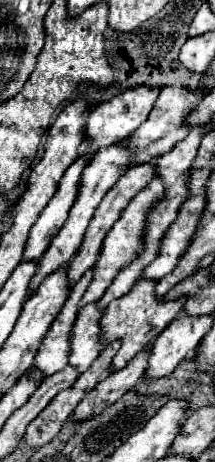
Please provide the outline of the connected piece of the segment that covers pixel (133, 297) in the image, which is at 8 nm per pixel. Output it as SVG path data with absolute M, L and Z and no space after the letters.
M140 281L136 283L130 293L126 293L122 299L116 299L106 307L100 319L100 343L106 347L114 341L120 341L120 349L112 359L110 371L118 371L126 367L126 363L138 355L142 349L150 347L152 341L178 317L178 311L182 311L182 303L162 303L160 297L154 295L154 283L156 281Z

